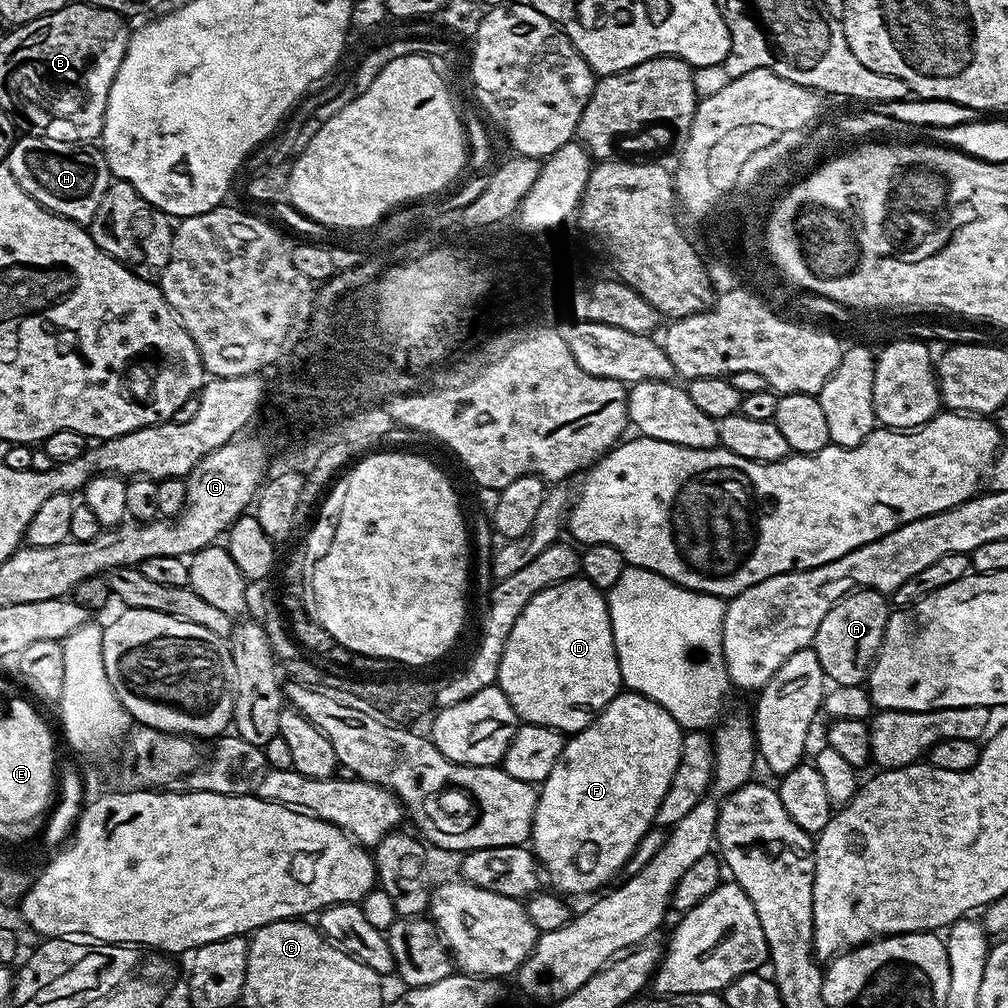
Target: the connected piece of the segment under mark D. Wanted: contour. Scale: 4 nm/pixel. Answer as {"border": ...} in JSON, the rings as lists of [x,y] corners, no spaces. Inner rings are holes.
{"border":[[[577,578],[558,582],[534,594],[534,598],[526,602],[526,610],[518,614],[518,622],[514,622],[510,638],[506,638],[496,684],[525,724],[541,724],[565,734],[581,732],[590,726],[598,713],[622,691],[618,654],[605,593],[595,588],[589,580]]]}

